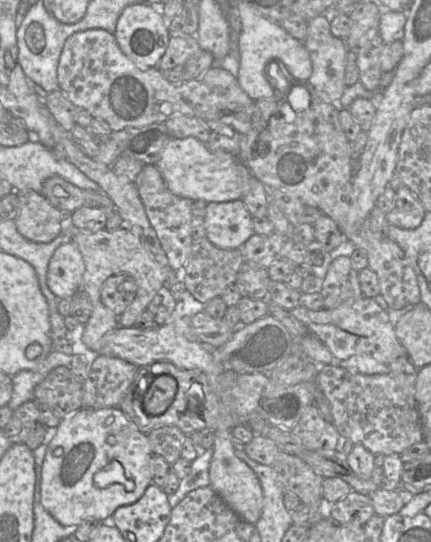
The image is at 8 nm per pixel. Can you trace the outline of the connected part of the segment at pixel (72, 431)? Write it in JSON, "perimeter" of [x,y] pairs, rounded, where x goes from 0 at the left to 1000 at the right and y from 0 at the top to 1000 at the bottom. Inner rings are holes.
{"perimeter":[[[188,753],[148,768],[130,790],[128,804],[109,823],[107,839],[97,856],[95,876],[95,930],[146,970],[183,970],[202,959],[241,961],[260,956],[267,941],[281,934],[316,926],[353,891],[350,847],[357,839],[341,801],[327,797],[318,784],[278,755],[251,753]]]}

